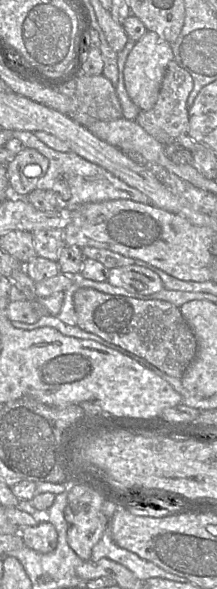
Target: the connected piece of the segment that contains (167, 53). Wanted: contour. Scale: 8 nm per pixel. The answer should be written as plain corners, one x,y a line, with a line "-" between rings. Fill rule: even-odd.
147,30
128,54
123,71
125,89
132,102
142,111
152,109
157,101
167,65
174,59
170,45
157,33

